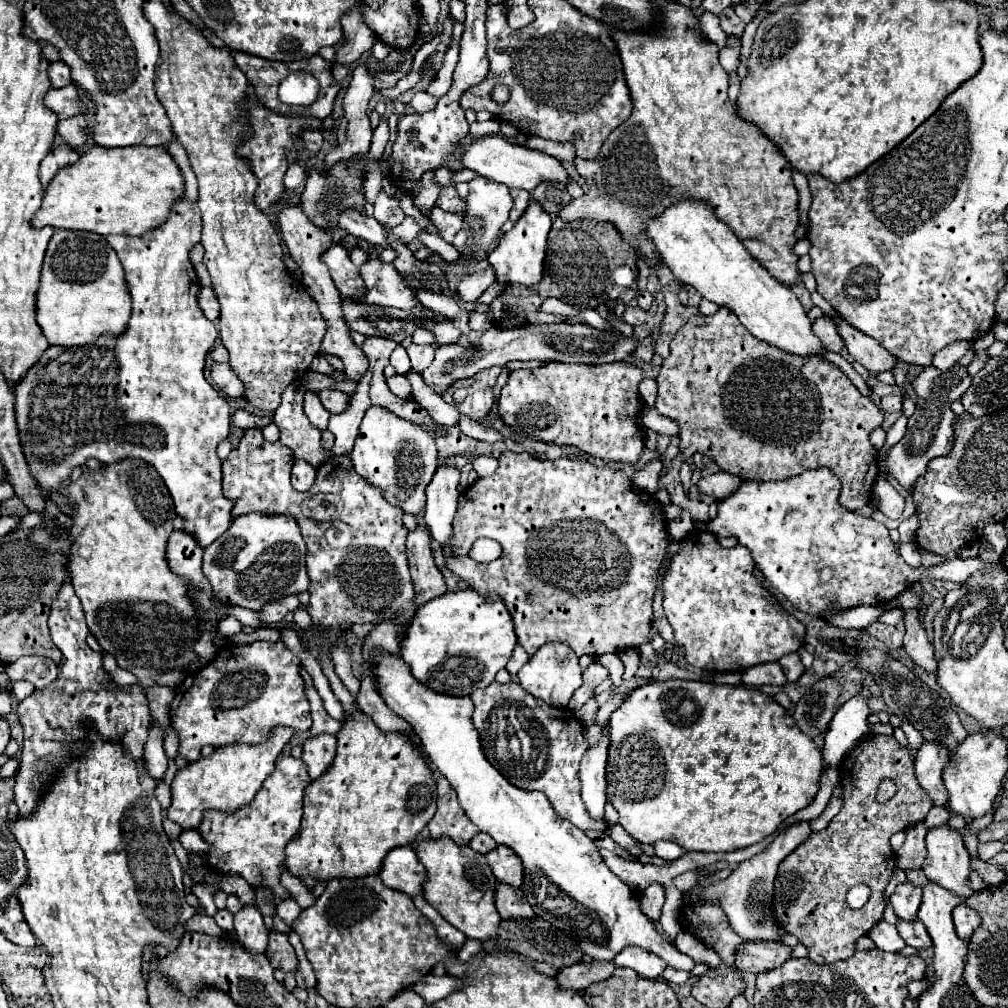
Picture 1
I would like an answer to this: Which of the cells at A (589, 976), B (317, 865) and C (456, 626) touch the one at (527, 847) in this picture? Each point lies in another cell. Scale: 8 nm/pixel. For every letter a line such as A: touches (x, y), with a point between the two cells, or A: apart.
A: touches (600, 959)
B: touches (428, 760)
C: touches (425, 683)

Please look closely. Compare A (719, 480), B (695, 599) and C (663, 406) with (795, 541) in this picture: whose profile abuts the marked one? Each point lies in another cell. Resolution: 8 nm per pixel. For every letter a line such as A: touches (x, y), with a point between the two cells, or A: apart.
A: touches (731, 492)
B: touches (749, 553)
C: touches (802, 473)

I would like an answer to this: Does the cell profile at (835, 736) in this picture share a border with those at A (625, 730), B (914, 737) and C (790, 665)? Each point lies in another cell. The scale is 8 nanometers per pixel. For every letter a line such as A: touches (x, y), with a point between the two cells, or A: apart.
A: touches (821, 755)
B: apart
C: apart

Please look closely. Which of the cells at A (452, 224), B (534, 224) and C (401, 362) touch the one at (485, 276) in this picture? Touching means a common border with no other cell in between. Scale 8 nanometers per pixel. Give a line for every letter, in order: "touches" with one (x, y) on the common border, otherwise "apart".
A: apart
B: touches (493, 269)
C: apart

